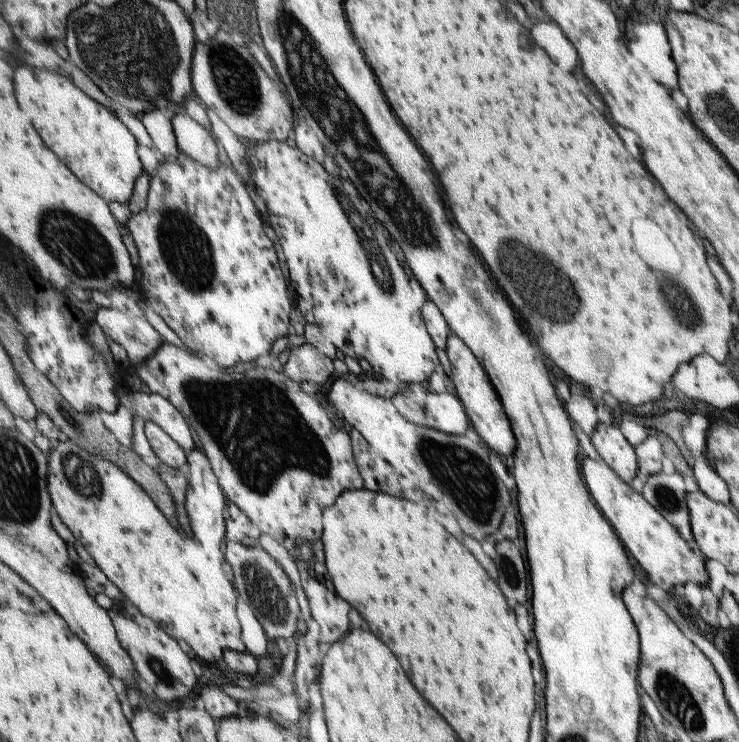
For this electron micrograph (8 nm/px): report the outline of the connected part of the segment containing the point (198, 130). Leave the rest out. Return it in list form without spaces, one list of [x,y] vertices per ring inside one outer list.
[[[174,109],[172,114],[178,151],[204,164],[206,168],[216,170],[220,166],[220,160],[212,134],[206,128],[202,128],[196,120],[192,120],[187,113]]]

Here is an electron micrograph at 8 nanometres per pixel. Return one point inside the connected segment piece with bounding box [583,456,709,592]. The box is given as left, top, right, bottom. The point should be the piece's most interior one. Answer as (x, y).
(669, 562)

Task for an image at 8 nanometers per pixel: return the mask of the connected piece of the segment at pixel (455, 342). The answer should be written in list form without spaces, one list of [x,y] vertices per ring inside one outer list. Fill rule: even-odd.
[[[452,332],[448,335],[445,351],[451,364],[448,376],[454,382],[456,392],[462,399],[464,406],[467,407],[467,413],[472,419],[472,426],[476,429],[480,438],[499,456],[502,456],[502,454],[510,456],[516,448],[516,438],[514,438],[509,418],[488,373],[478,362],[470,348],[464,344],[464,341]]]

